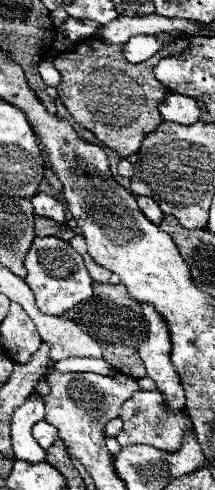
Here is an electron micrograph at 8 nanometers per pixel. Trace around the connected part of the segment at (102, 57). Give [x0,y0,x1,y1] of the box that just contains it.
[55,37,191,157]

